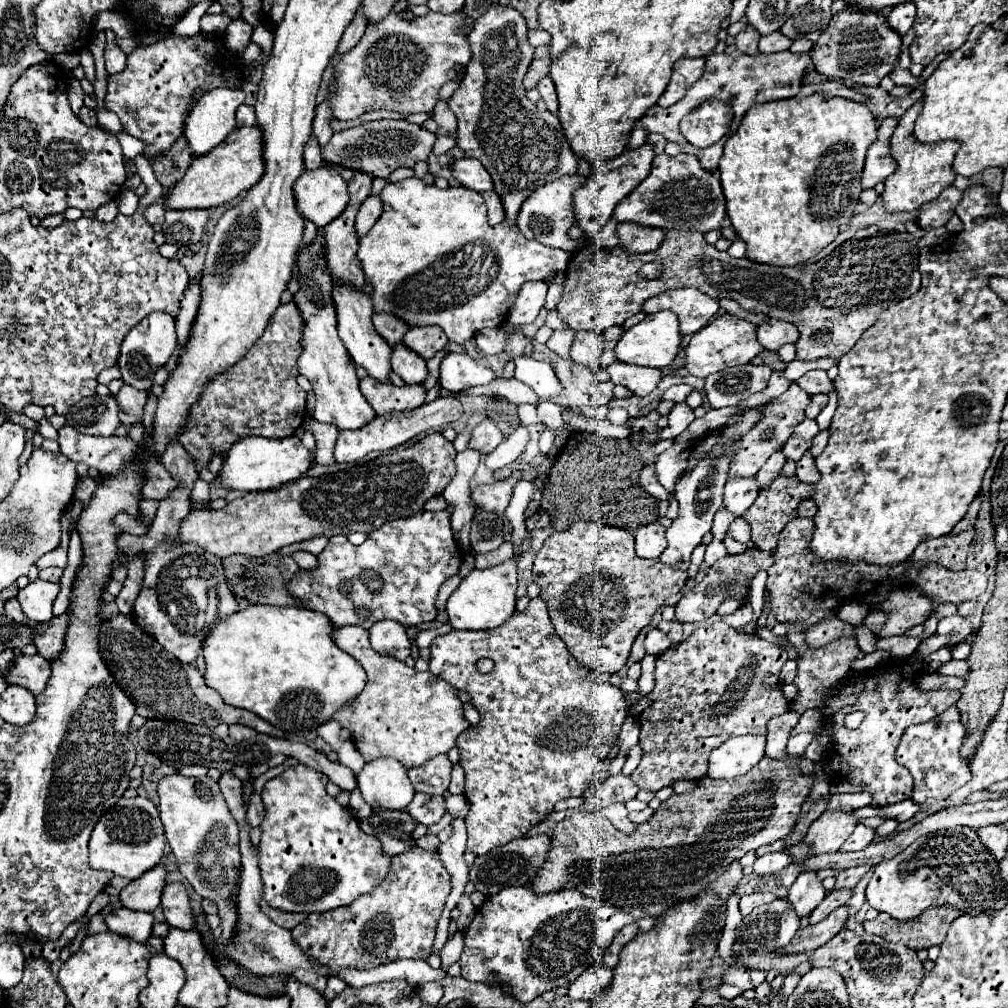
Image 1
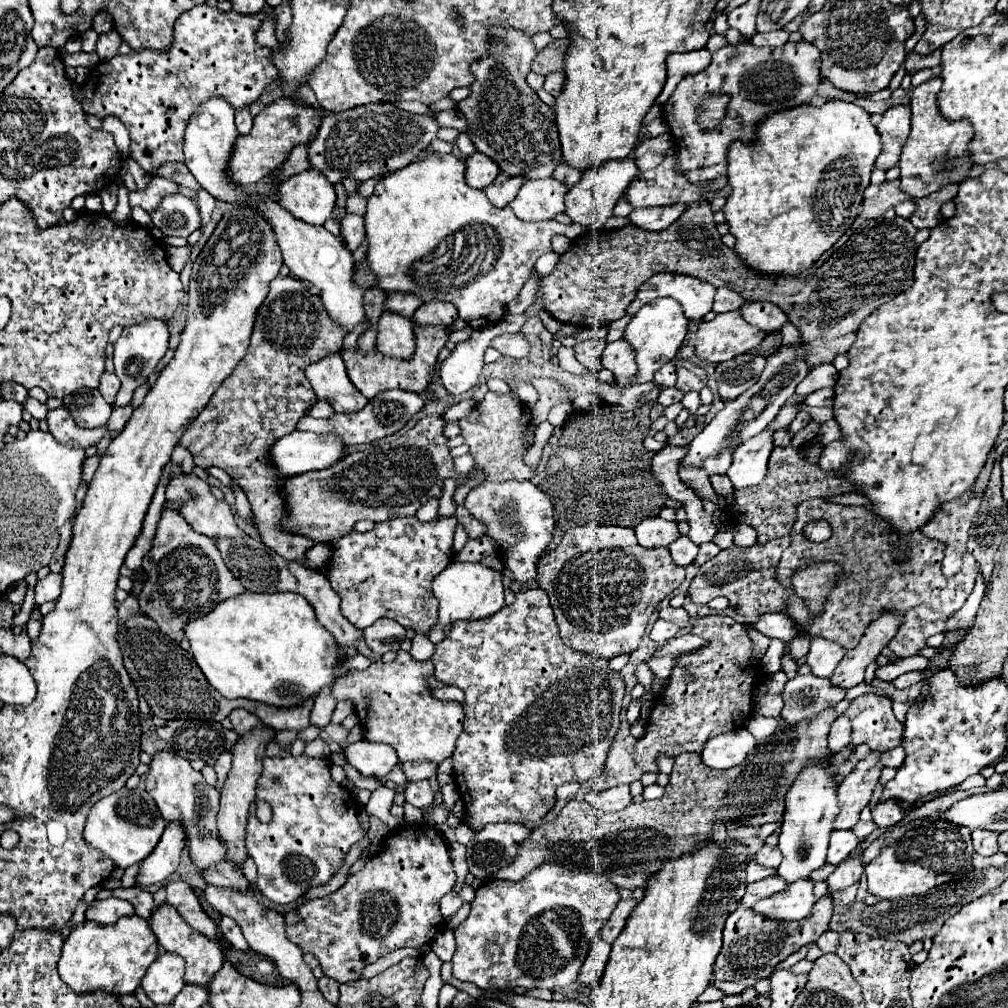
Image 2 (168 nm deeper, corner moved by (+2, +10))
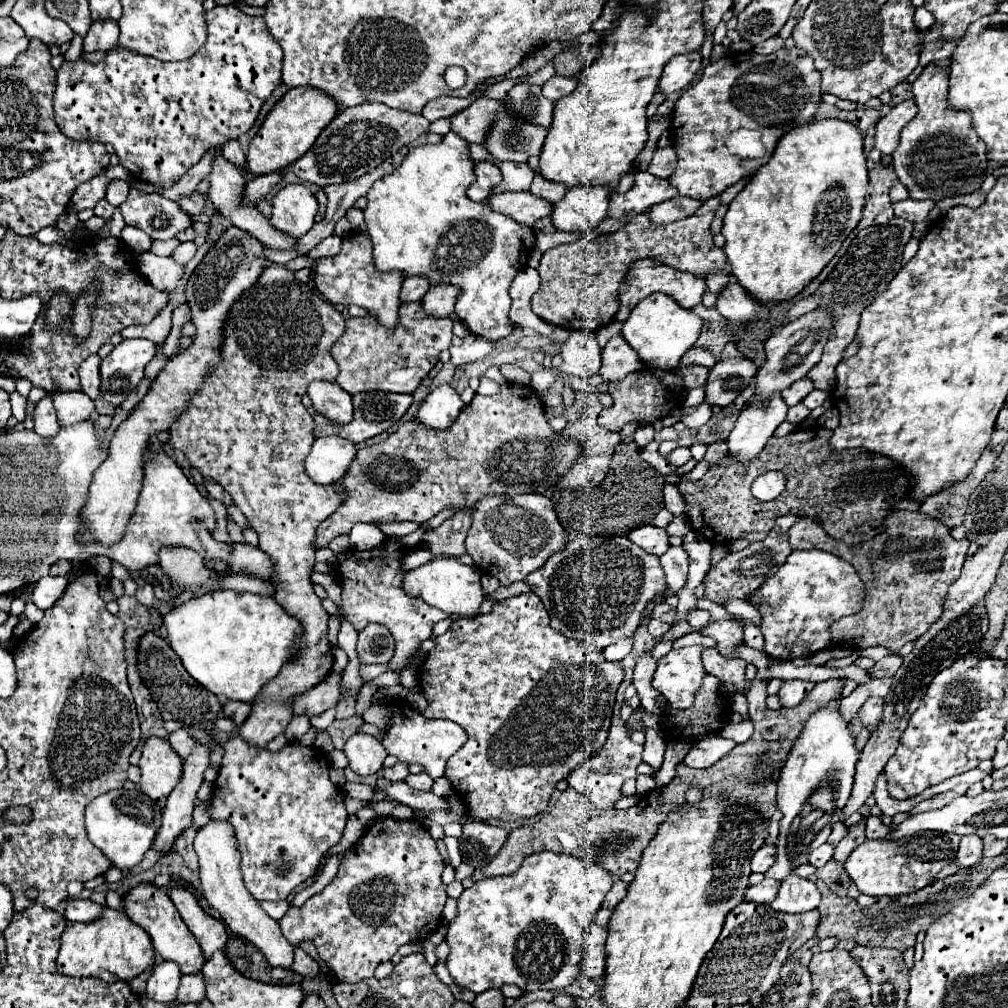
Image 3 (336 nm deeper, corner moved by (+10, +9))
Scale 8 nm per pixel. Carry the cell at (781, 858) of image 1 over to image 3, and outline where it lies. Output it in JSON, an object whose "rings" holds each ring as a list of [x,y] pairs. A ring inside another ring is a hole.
{"rings":[[[770,844],[762,846],[752,858],[752,872],[762,872],[762,874],[768,872],[770,866],[774,864],[774,860],[776,860],[776,848]]]}

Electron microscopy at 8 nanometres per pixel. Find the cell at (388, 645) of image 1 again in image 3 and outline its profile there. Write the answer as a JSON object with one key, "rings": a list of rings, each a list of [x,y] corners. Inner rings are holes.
{"rings":[[[370,624],[358,634],[356,652],[362,664],[386,664],[394,656],[394,638],[384,626]]]}

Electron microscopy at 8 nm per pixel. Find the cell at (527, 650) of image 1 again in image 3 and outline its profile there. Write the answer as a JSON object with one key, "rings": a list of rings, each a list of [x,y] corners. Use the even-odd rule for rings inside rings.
{"rings":[[[534,592],[506,598],[498,604],[494,604],[490,614],[478,614],[476,618],[458,618],[458,620],[454,620],[450,630],[444,636],[436,636],[434,642],[436,642],[434,650],[426,656],[426,660],[418,668],[418,684],[428,700],[428,708],[424,710],[424,714],[432,716],[432,718],[454,720],[468,734],[468,742],[462,746],[462,750],[458,750],[454,756],[450,756],[448,764],[446,764],[446,778],[452,782],[454,792],[458,794],[458,798],[462,802],[466,802],[474,820],[500,818],[506,822],[516,822],[516,820],[532,818],[532,816],[540,814],[548,806],[548,800],[550,800],[552,792],[556,790],[556,784],[560,780],[564,780],[570,774],[570,770],[574,770],[578,764],[586,762],[592,754],[596,754],[604,746],[606,734],[610,728],[610,714],[612,714],[616,690],[624,678],[622,664],[608,662],[602,656],[602,652],[588,642],[572,640],[572,638],[566,638],[564,634],[558,634],[556,630],[552,630],[550,618],[544,610],[544,604],[540,602],[540,598]]]}

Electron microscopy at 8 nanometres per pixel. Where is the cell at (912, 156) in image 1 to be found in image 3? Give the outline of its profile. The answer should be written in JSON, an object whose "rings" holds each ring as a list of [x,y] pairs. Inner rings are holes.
{"rings":[[[928,64],[924,72],[918,76],[918,80],[914,82],[912,92],[918,104],[918,114],[916,118],[912,118],[912,122],[904,126],[900,134],[900,146],[892,154],[896,176],[910,190],[910,198],[938,202],[948,196],[972,194],[980,190],[990,166],[990,160],[986,156],[986,144],[978,138],[972,126],[972,114],[968,110],[956,110],[948,104],[948,68],[938,68],[934,64]]]}

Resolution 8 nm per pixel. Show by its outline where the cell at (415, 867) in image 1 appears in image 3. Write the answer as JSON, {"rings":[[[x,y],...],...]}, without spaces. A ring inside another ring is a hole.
{"rings":[[[378,818],[346,852],[336,878],[320,894],[312,896],[302,908],[292,906],[286,912],[286,916],[280,920],[282,934],[292,942],[292,946],[298,946],[298,942],[304,940],[314,942],[320,958],[340,982],[360,982],[370,978],[374,976],[376,966],[392,960],[400,946],[420,942],[440,926],[442,908],[448,900],[446,886],[440,880],[442,868],[444,860],[422,822]]]}

